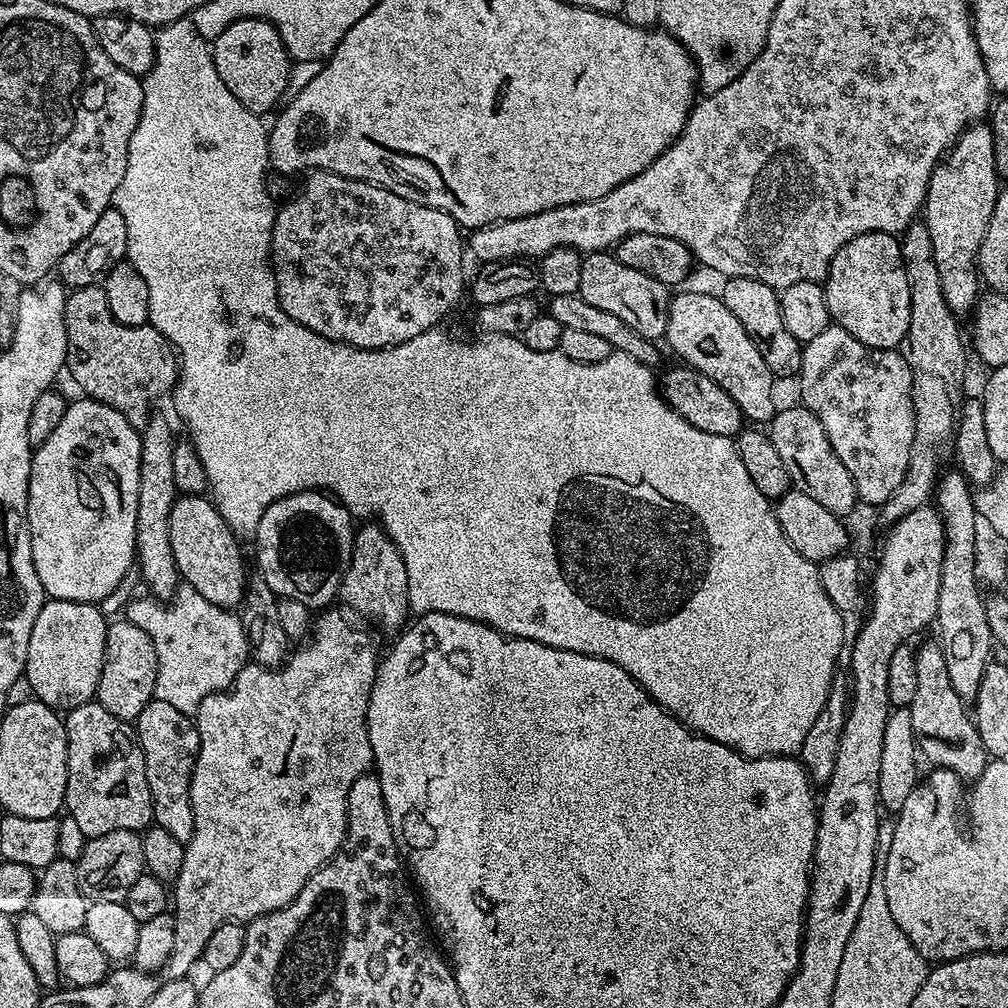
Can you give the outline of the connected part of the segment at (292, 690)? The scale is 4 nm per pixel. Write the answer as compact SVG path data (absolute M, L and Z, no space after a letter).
M324 610L315 617L310 635L299 645L300 648L291 653L288 659L285 660L278 668L266 668L260 664L249 662L244 665L244 669L238 674L238 678L234 678L234 682L224 692L215 692L205 698L205 700L196 707L194 719L196 729L198 730L198 738L200 739L200 749L198 750L198 758L196 765L192 771L192 781L190 782L190 802L194 810L194 834L188 839L184 845L184 857L182 858L181 873L178 874L174 881L174 896L180 901L175 901L174 915L176 917L176 938L182 942L182 952L184 948L184 960L188 964L192 964L201 959L204 954L204 947L210 938L210 934L214 934L214 930L218 930L218 926L229 922L247 922L258 918L262 914L270 914L274 910L284 908L290 903L295 896L302 890L302 886L306 886L306 882L315 874L315 872L323 868L332 859L335 858L336 852L344 845L344 838L348 835L348 795L350 794L350 786L354 786L354 782L358 777L365 775L373 767L374 761L372 758L372 747L370 746L370 738L368 737L368 703L370 702L370 690L374 686L374 678L376 677L376 669L378 667L378 652L376 656L376 648L372 645L372 640L360 628L355 628L346 617L340 612L332 612L333 610Z

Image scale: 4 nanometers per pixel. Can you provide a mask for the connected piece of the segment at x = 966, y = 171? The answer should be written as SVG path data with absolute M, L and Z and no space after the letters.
M984 122L970 125L932 171L928 198L922 209L922 223L930 230L942 294L946 294L946 302L955 314L971 313L981 295L978 254L1001 187L1002 177L996 173L994 158L994 134Z

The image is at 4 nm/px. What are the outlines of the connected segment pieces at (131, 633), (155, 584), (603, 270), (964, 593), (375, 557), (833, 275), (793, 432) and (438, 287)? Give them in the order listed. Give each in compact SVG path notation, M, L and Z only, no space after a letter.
M127 618L113 619L106 630L106 650L102 674L96 687L95 703L110 710L114 718L134 722L155 697L157 678L158 654L154 650L154 642L150 642L150 634L146 634L142 626L134 626L134 622Z
M149 418L140 432L140 482L138 488L138 522L136 523L136 558L140 576L156 598L168 598L180 587L180 571L170 550L170 510L178 495L174 482L174 450L178 443L172 437L168 420Z
M611 251L590 252L584 256L578 294L590 302L590 306L598 306L598 310L606 310L606 314L622 318L630 330L650 341L659 341L664 336L668 325L669 285L658 282L658 278L650 278L650 274L642 274L642 270L634 270L634 266L622 266Z
M945 471L936 482L934 507L944 522L946 551L944 573L938 590L938 610L934 629L940 637L938 643L946 658L946 671L958 698L965 702L975 701L982 674L993 659L994 641L986 618L985 593L980 593L982 584L974 572L974 520L976 507L972 497L973 489L963 472Z
M364 522L356 528L350 566L342 578L338 596L354 611L361 612L370 623L377 624L388 632L395 633L405 627L410 616L406 562L402 562L398 546L394 546L386 530L379 524Z
M867 232L850 238L834 254L823 285L835 327L854 334L858 342L871 348L896 350L905 343L910 326L910 282L906 282L900 241L893 233Z
M803 406L777 411L770 421L770 435L790 474L792 488L802 494L810 494L818 506L826 506L826 510L835 516L847 517L858 501L854 478L850 478L850 470L846 470L838 454L834 454L834 446L830 446L830 438L826 438L822 422L814 418L812 411Z
M319 170L313 171L312 176L300 188L300 193L297 194L293 200L288 200L283 205L282 203L276 210L276 221L272 227L272 246L270 249L270 263L272 266L272 273L276 279L276 297L280 303L280 308L287 314L294 322L298 322L302 326L306 326L306 330L314 330L314 334L322 334L327 340L340 340L343 344L348 344L352 348L389 348L395 344L406 342L410 338L418 338L418 334L422 334L426 330L437 327L441 323L440 319L455 306L460 300L460 295L465 295L466 292L466 276L464 280L464 254L466 256L466 240L462 235L462 229L456 223L456 219L450 214L446 214L437 208L431 208L425 204L419 204L413 200L402 198L398 194L394 194L388 188L381 188L379 184L374 184L370 180L355 180L354 178L346 178L342 174L334 174L333 172L322 172Z

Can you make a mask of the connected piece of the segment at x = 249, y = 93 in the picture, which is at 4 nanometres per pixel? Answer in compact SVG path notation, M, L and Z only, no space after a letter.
M242 18L226 26L222 34L214 37L210 47L218 78L226 82L226 90L230 90L230 94L234 94L234 98L238 98L246 110L265 114L285 99L293 61L278 30L270 22L258 18Z

